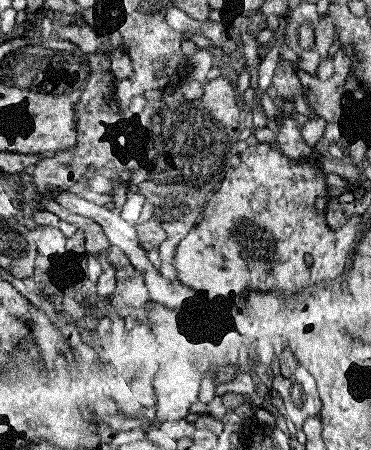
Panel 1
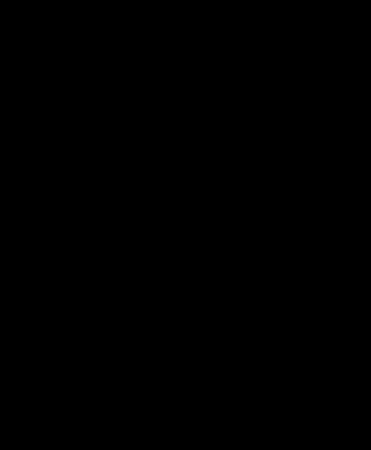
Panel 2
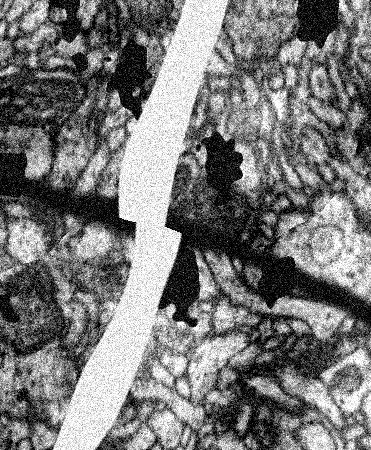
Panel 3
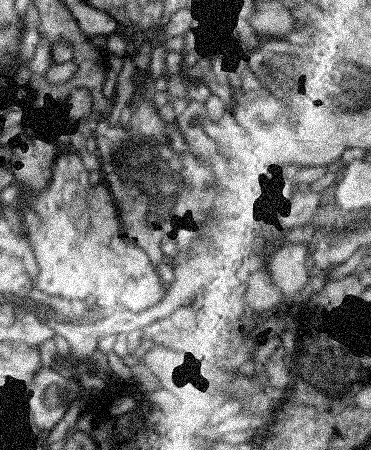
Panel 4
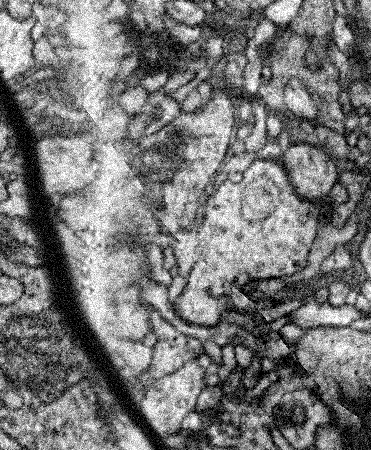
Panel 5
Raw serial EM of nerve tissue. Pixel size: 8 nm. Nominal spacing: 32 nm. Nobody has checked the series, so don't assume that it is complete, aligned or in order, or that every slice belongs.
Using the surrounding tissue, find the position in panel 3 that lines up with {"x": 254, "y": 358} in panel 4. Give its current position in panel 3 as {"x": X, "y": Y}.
{"x": 104, "y": 308}

